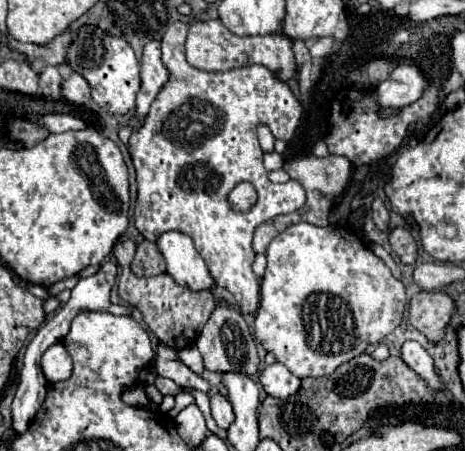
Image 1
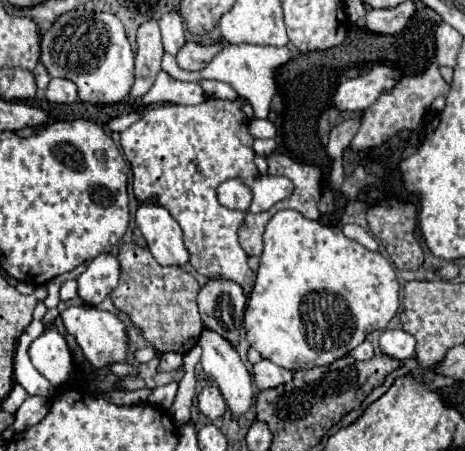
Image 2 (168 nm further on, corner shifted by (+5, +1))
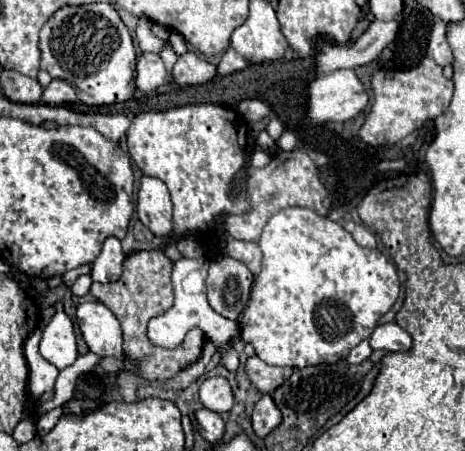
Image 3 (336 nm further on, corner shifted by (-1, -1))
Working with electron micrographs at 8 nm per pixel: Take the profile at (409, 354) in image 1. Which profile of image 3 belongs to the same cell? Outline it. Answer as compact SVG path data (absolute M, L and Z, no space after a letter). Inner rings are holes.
M396 322L378 324L368 338L372 350L388 350L388 352L408 352L412 348L410 334L400 328Z

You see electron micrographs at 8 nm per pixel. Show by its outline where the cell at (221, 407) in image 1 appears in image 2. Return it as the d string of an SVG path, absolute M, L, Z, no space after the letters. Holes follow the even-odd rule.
M206 386L200 394L198 394L198 408L204 416L208 416L210 420L222 418L226 412L226 402L224 396L220 394L218 386Z

